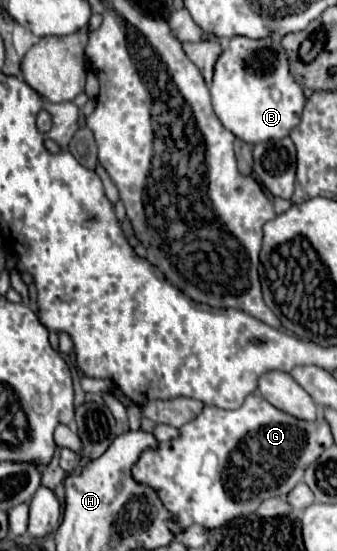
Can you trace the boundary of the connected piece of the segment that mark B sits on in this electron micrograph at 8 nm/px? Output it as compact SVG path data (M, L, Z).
M279 35L257 41L249 37L233 37L215 65L211 99L213 111L223 127L251 145L287 137L299 123L305 105L303 87L291 81Z

